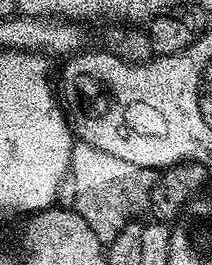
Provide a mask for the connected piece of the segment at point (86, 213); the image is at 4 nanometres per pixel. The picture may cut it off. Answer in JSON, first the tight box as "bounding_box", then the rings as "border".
{"bounding_box":[69,150,159,245],"border":[[[69,150],[69,172],[70,182],[72,181],[72,205],[73,212],[80,214],[83,221],[88,223],[90,229],[102,245],[107,245],[119,235],[125,226],[133,222],[134,215],[151,204],[153,187],[159,177],[155,169],[140,167],[138,164],[129,163],[126,159],[119,159],[109,155],[106,151],[98,153],[75,153]]]}

